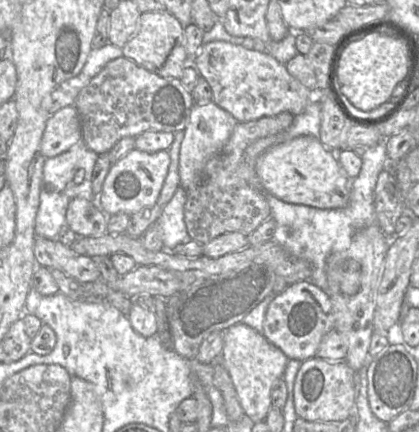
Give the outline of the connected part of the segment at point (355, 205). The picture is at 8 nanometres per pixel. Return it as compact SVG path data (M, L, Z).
M385 141L369 147L361 158L360 173L351 180L349 202L343 208L320 209L303 204L287 203L266 191L261 191L270 206L270 218L273 218L276 222L276 230L273 239L270 241L275 241L293 256L312 263L313 273L310 281L325 293L328 293L328 282L325 273L327 257L331 253L348 249L353 236L358 231L377 225L374 191L379 174L388 165Z

